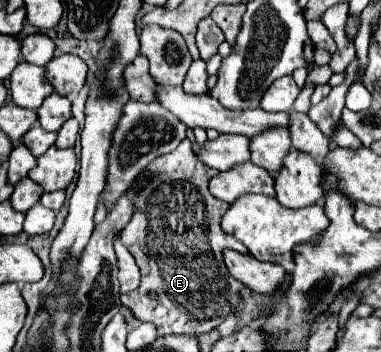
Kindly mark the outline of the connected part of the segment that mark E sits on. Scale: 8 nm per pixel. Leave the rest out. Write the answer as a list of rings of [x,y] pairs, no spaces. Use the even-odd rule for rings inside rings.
[[[185,138],[173,152],[153,160],[137,178],[151,176],[147,188],[135,200],[135,216],[131,216],[125,228],[125,246],[141,268],[141,284],[137,290],[121,294],[121,304],[139,322],[155,324],[159,336],[211,332],[237,308],[241,284],[229,276],[223,250],[235,248],[247,252],[247,248],[221,230],[221,218],[229,204],[215,200],[209,192],[209,180],[215,174],[217,170],[207,168],[195,158],[191,142]],[[163,208],[169,244],[181,244],[171,246],[167,256],[163,256]],[[151,290],[159,294],[157,300],[147,296]]]

